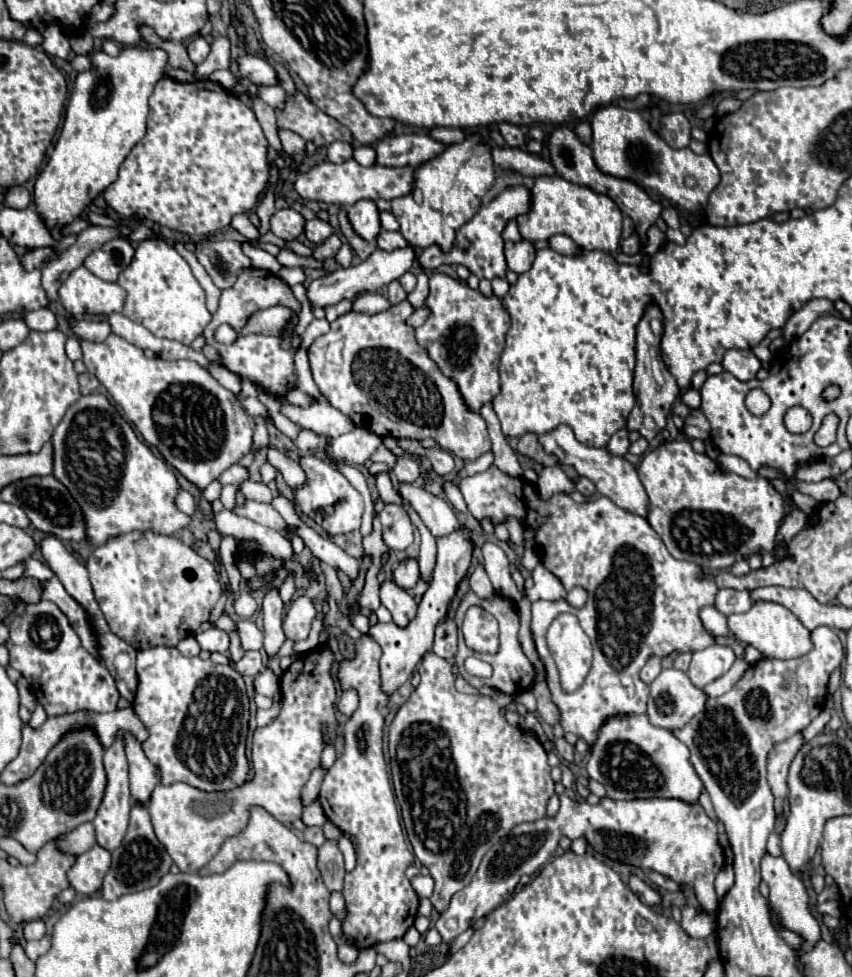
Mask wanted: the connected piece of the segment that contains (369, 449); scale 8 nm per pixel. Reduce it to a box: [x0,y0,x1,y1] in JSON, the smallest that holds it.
[326,427,382,465]

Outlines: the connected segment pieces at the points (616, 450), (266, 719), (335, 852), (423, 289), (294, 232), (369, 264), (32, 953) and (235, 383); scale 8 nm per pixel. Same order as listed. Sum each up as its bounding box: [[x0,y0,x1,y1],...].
[[606,429,630,455],[256,699,280,727],[318,821,344,891],[408,271,428,309],[270,207,306,241],[308,245,416,307],[26,935,51,959],[206,363,240,395]]

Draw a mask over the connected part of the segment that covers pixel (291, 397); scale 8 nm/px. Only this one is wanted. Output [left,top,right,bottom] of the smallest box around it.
[284,389,312,407]

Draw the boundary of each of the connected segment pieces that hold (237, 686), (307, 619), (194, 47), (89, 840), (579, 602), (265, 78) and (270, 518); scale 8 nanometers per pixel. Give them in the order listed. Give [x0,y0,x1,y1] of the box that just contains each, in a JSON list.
[[134,647,248,791],[284,597,316,641],[186,35,210,65],[60,823,96,855],[566,587,586,607],[238,55,278,85],[234,501,292,539]]

